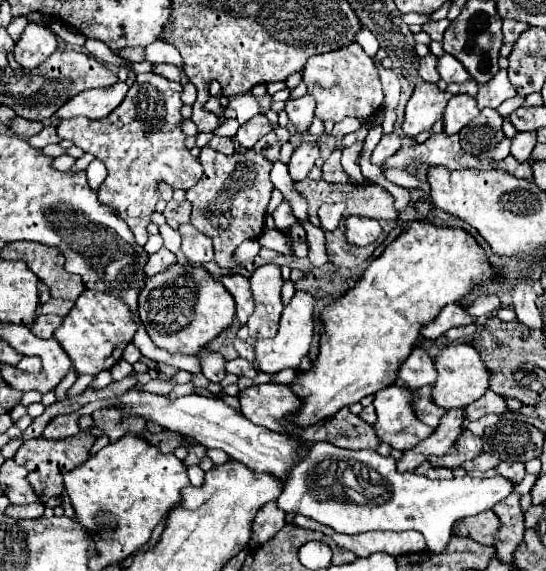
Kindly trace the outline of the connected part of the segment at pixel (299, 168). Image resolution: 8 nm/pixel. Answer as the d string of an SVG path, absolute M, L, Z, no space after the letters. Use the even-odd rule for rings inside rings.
M312 142L312 144L300 144L294 154L292 154L292 160L288 164L288 170L290 170L290 176L294 182L298 180L304 180L310 172L310 168L314 166L316 158L320 156L320 146L318 142Z

